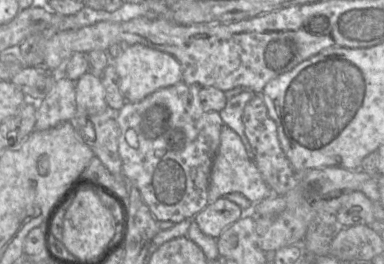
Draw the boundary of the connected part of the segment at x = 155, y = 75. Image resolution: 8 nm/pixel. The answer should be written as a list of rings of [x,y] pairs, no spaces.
[[[127,45],[122,54],[110,59],[119,76],[119,89],[128,102],[139,102],[153,92],[182,81],[180,63],[169,53],[142,45]]]

